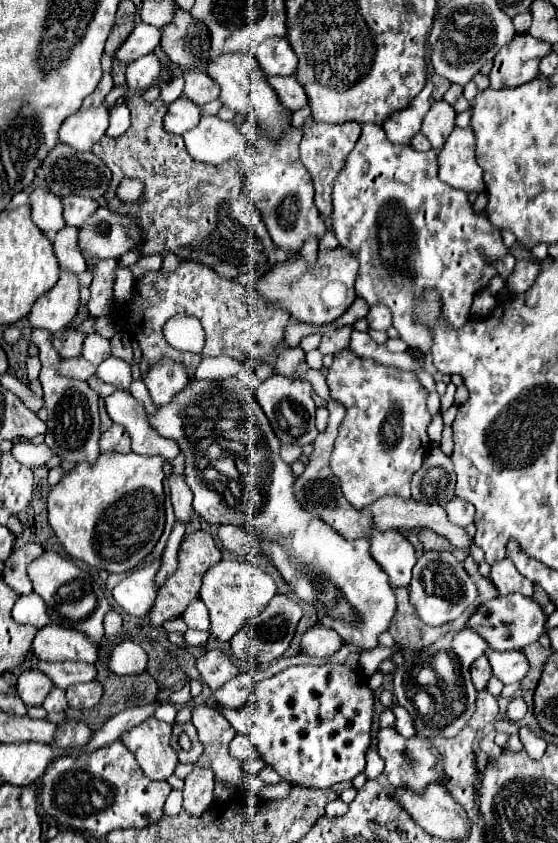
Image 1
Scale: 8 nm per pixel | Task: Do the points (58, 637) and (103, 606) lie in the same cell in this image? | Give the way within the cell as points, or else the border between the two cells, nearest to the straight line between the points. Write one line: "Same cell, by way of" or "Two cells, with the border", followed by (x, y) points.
Two cells, with the border (63, 625), (63, 627), (68, 627), (69, 629), (82, 631), (94, 644), (99, 646)

